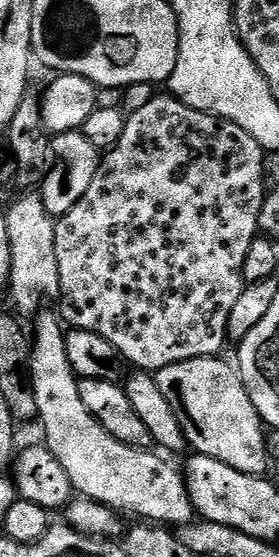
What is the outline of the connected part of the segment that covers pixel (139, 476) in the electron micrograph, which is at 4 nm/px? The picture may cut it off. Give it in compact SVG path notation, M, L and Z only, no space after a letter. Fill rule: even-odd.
M44 309L35 316L34 322L36 322L36 335L31 336L32 340L32 384L34 385L34 397L38 400L38 423L44 426L44 439L43 442L49 449L54 453L54 457L58 457L58 462L61 463L62 469L66 469L66 477L70 477L72 482L73 492L79 493L85 499L93 499L98 501L102 505L107 507L113 507L115 511L121 513L127 513L129 511L132 515L141 515L141 520L151 521L156 525L173 525L175 528L183 528L185 525L193 522L194 519L194 508L190 497L188 496L188 484L186 482L185 476L180 475L163 459L165 456L163 454L157 453L152 449L145 449L142 447L131 447L126 445L122 441L118 441L110 433L106 433L106 429L103 427L98 420L96 420L90 413L90 409L86 409L86 405L82 405L82 393L80 392L80 379L74 373L74 369L70 365L70 357L66 357L66 331L62 326L62 319L55 310L48 311L49 309Z

